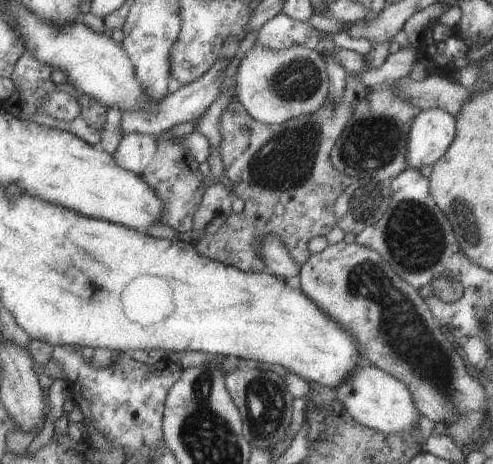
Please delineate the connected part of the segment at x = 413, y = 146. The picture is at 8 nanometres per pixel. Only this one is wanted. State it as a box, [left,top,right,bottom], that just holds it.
[405,109,457,167]

